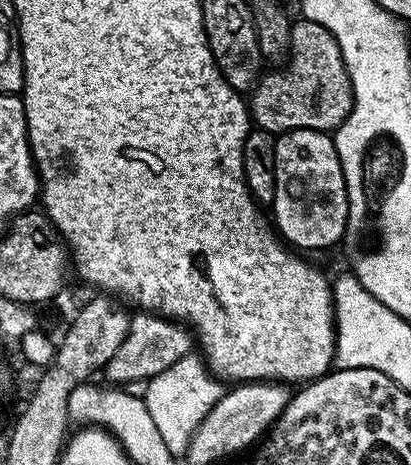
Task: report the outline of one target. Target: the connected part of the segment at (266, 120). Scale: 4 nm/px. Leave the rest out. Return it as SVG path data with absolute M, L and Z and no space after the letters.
M298 19L291 24L290 56L284 67L275 69L278 69L275 73L263 72L248 97L248 112L257 128L281 135L297 129L330 133L342 126L354 106L354 92L344 63L344 55L340 51L340 43L336 43L333 35L324 27L320 27L320 23Z

